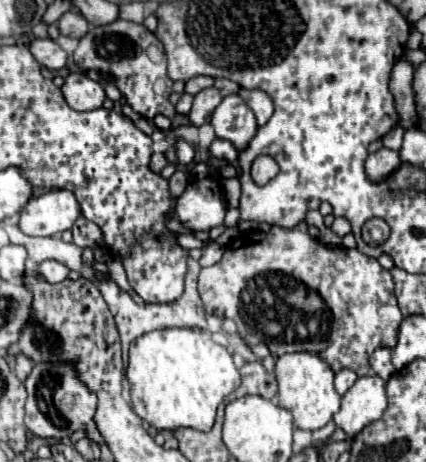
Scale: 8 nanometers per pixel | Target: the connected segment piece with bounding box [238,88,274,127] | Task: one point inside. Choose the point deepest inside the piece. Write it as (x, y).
(260, 103)

